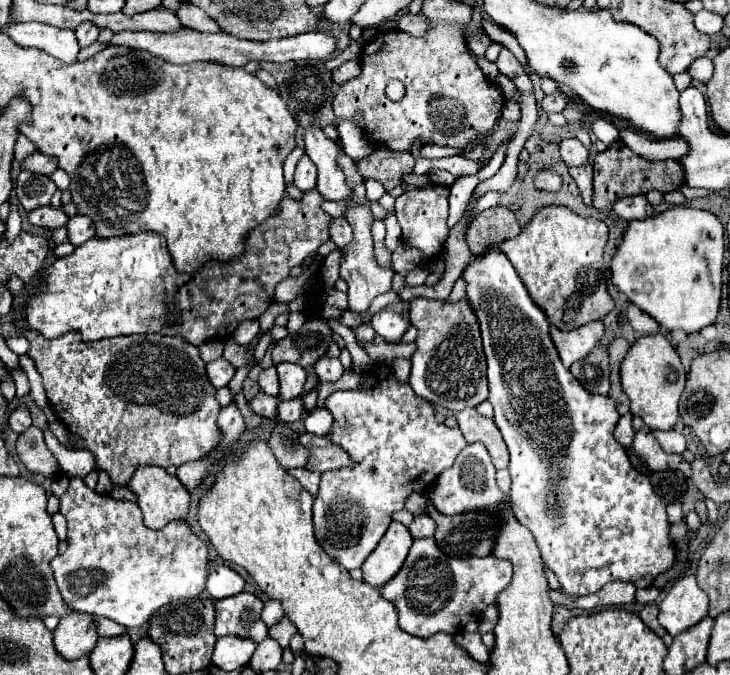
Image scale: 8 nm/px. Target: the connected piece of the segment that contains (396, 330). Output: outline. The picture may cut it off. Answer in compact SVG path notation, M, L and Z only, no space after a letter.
M385 307L379 313L375 313L375 333L379 333L385 339L385 343L401 343L407 329L409 321L401 313L391 311L391 307Z

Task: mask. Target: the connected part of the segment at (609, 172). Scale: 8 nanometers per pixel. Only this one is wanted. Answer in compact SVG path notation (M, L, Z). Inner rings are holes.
M615 141L603 153L597 153L593 165L595 165L595 197L593 197L595 209L609 209L611 203L615 203L619 197L645 195L653 189L661 193L669 193L685 183L685 171L679 165L679 161L673 159L647 161L637 153L633 153L623 141Z

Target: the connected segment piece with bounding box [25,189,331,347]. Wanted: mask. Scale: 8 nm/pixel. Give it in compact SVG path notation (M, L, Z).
M317 189L303 193L301 201L285 197L277 215L259 223L247 237L247 251L229 263L209 261L199 273L179 273L173 267L171 255L165 247L165 237L159 233L139 233L113 237L107 241L89 239L83 247L77 247L71 255L57 259L45 269L43 279L29 291L27 321L29 327L43 333L47 339L57 339L63 333L77 331L83 341L99 341L115 335L133 333L157 333L175 337L181 335L185 343L201 345L209 339L223 339L237 329L237 323L247 319L257 319L271 303L277 283L281 283L291 267L301 265L305 257L315 255L319 245L329 239L331 217L321 209L325 199Z

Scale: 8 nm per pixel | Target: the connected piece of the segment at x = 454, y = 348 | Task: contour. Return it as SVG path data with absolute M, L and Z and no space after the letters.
M415 297L409 301L409 319L411 325L419 329L417 335L417 351L411 357L411 377L409 385L413 391L449 411L459 411L465 407L477 407L481 401L487 399L487 377L485 377L485 355L481 345L481 333L475 313L471 311L471 305L467 305L467 299L461 299L455 305L447 305L445 301L423 301L423 297Z

